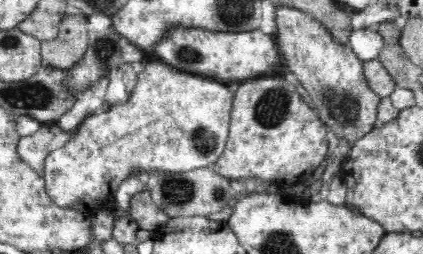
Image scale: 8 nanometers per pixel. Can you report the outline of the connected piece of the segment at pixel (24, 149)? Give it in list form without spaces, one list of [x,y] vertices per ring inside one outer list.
[[[43,124],[36,133],[28,137],[20,136],[16,151],[40,177],[43,177],[43,163],[46,156],[64,145],[74,134],[75,131],[62,131],[56,124]]]

